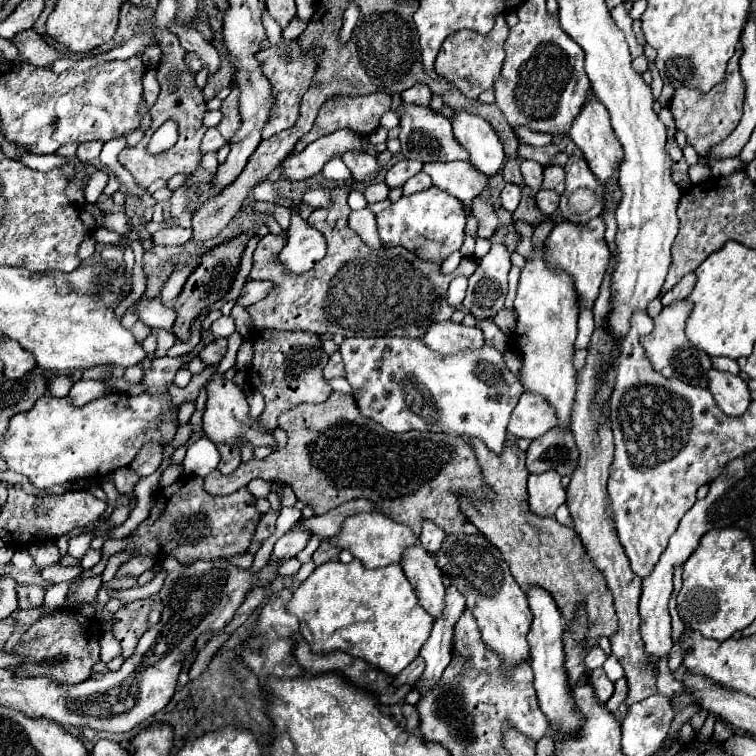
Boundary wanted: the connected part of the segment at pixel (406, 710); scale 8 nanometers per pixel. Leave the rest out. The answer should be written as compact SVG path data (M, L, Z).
M403 704L403 716L405 716L405 728L409 728L411 732L417 732L417 728L419 728L417 708L411 704Z

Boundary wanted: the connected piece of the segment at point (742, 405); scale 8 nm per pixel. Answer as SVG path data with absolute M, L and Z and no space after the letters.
M715 368L709 372L709 392L727 416L741 416L751 404L751 396L743 378Z

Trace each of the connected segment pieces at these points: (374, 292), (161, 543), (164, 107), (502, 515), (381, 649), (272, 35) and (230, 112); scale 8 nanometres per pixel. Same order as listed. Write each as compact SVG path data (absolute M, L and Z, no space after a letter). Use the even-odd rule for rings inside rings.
M329 188L331 192L331 204L327 208L315 208L313 214L307 218L307 224L317 228L325 240L327 240L327 254L321 260L321 264L313 266L309 272L301 276L293 276L287 272L283 264L279 264L277 256L281 248L285 246L285 236L277 234L267 234L259 240L257 250L253 254L253 268L251 268L251 278L253 280L271 280L273 290L267 298L261 302L253 304L247 308L253 320L253 328L259 332L261 328L269 330L307 330L315 334L343 334L343 336L365 336L365 338L377 338L377 336L403 336L403 338L423 338L429 324L435 322L445 322L453 316L455 308L447 304L447 288L453 278L457 276L471 276L473 270L477 268L473 258L463 258L461 264L451 272L451 274L441 274L441 266L417 258L417 254L395 246L395 248L383 248L383 250L369 250L363 240L359 238L357 232L353 232L347 226L349 218L349 206L347 206L347 196L349 188ZM369 256L379 258L377 264L371 264Z
M181 476L169 488L161 488L155 496L149 516L127 536L127 552L137 556L153 556L153 538L159 552L175 556L179 562L231 558L249 550L261 512L255 508L255 496L241 488L229 496L211 496L203 490L203 478Z
M157 30L157 38L159 38L159 46L161 46L161 52L165 54L165 58L161 60L159 68L157 68L157 80L161 84L161 92L159 92L159 98L155 102L155 106L151 108L151 118L153 118L153 124L151 128L147 130L147 136L143 136L143 140L135 146L135 148L125 148L121 150L119 154L119 162L125 170L129 170L133 174L133 178L137 180L137 184L141 188L147 188L151 182L155 180L169 180L171 176L183 172L183 174L191 174L195 172L199 166L201 166L201 140L203 140L203 134L207 132L207 126L203 128L203 114L205 114L205 100L203 100L203 92L201 88L197 88L195 84L195 76L185 68L185 50L181 48L177 36L169 30ZM165 120L177 120L179 124L179 140L177 144L167 150L165 154L161 156L149 156L145 152L145 146L151 138L151 134L165 122Z
M507 436L505 448L501 450L501 454L489 452L489 448L485 448L485 444L481 444L481 440L469 440L475 458L479 462L481 474L485 484L493 490L493 494L489 496L489 500L477 500L477 498L467 498L461 496L461 510L465 510L467 518L477 526L477 530L495 544L495 548L503 554L505 562L511 568L513 578L517 580L517 584L527 590L529 586L541 586L545 590L551 592L553 600L557 602L561 614L565 620L573 620L577 604L585 602L585 610L587 610L587 626L589 626L589 636L587 636L587 646L595 646L599 636L613 636L617 630L617 614L613 608L613 596L605 584L605 576L595 568L595 564L591 562L591 558L587 556L587 550L579 538L579 534L573 528L567 528L563 524L559 524L555 518L543 518L543 516L533 516L529 512L529 500L527 500L527 466L525 466L525 452L517 446L517 438Z
M357 558L349 564L325 562L317 566L293 592L287 610L299 618L301 636L313 652L349 652L391 676L397 676L419 654L433 628L431 616L419 606L399 564L369 570Z
M265 11L263 14L263 25L265 26L266 34L271 46L274 45L285 45L291 41L285 41L281 37L281 27L271 18L271 15L268 11Z
M233 84L233 86L231 86L231 94L223 100L223 106L221 106L223 120L221 120L221 124L217 126L217 130L219 130L221 136L227 138L227 140L231 140L233 134L239 130L239 110L237 110L239 100L237 100L237 96L239 96L239 92L237 92L237 86Z

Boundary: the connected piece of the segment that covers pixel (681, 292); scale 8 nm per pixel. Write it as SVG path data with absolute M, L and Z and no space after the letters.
M689 272L689 274L685 274L683 276L683 280L681 282L677 282L663 298L661 298L661 302L663 304L671 304L673 300L683 300L683 298L687 298L691 292L693 292L693 288L695 288L695 282L697 282L697 276L695 276L695 272Z

